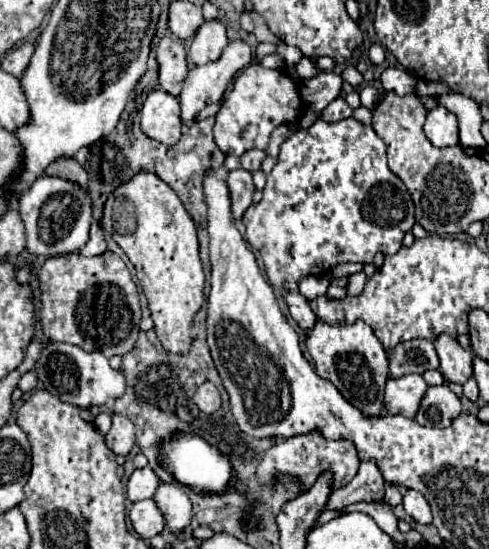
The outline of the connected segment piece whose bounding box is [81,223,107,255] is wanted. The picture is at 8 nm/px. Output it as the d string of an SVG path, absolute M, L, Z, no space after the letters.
M93 223L91 225L91 237L89 237L87 245L81 249L81 253L85 253L85 255L99 255L105 249L107 249L107 243L103 239L103 231L101 231L99 223Z

